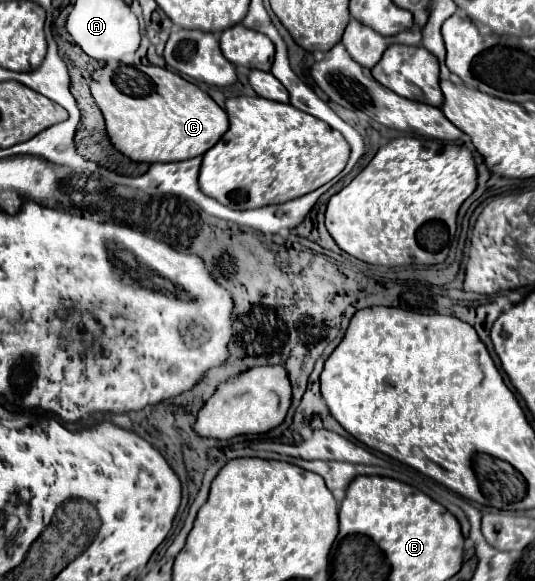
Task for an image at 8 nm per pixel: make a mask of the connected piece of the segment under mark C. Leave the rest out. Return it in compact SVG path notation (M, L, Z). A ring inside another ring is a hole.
M106 63L92 73L90 89L106 119L112 145L138 163L186 161L204 155L228 129L222 107L194 83L164 67L146 67L146 73L122 65Z

